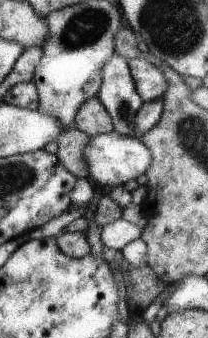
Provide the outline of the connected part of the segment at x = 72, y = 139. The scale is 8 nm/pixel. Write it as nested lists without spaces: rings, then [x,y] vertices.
[[[72,127],[61,133],[56,155],[67,165],[70,171],[74,172],[78,178],[88,178],[89,171],[86,158],[84,157],[84,148],[91,140],[86,132],[78,127]]]

